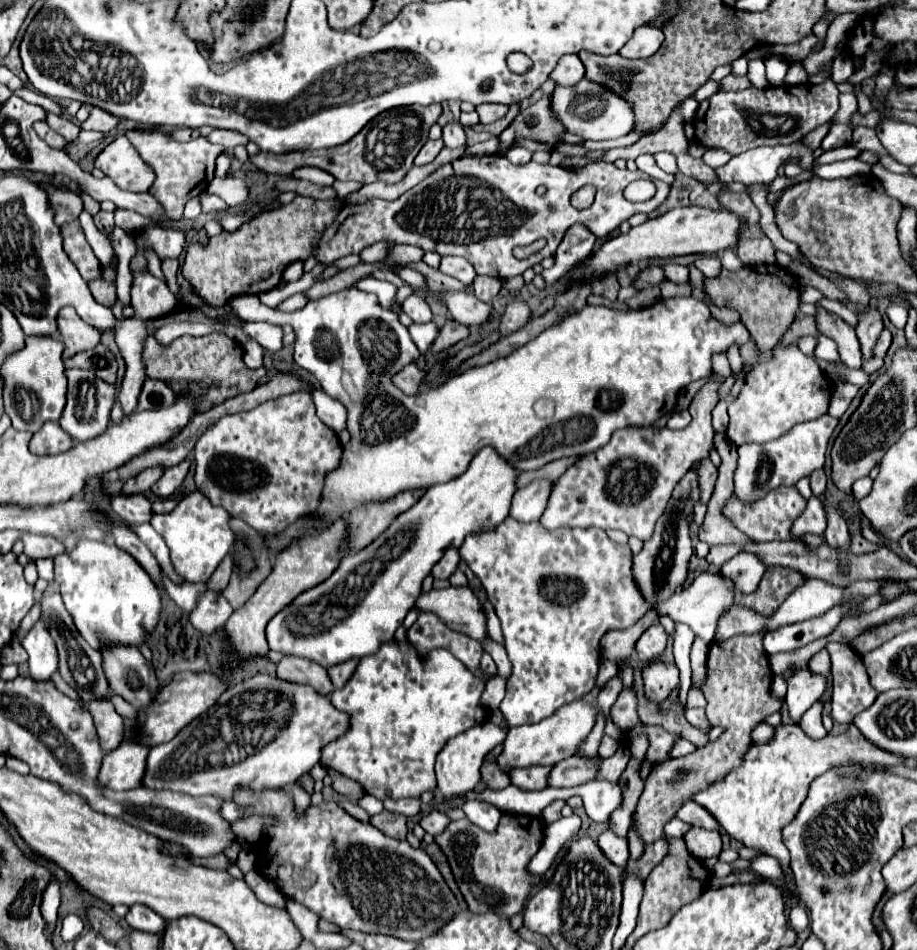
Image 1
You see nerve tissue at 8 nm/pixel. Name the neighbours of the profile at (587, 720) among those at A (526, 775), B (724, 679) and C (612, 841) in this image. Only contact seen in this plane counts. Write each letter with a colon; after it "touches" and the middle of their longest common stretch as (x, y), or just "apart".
A: touches (531, 766)
B: apart
C: apart

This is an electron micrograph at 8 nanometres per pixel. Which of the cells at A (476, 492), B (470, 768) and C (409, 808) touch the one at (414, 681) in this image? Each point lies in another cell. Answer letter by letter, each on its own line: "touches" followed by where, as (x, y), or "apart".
A: touches (378, 649)
B: touches (444, 745)
C: touches (400, 799)

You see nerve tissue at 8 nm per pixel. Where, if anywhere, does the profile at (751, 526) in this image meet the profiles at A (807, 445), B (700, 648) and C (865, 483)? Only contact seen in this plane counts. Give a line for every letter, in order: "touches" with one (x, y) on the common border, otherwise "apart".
A: touches (762, 497)
B: apart
C: apart

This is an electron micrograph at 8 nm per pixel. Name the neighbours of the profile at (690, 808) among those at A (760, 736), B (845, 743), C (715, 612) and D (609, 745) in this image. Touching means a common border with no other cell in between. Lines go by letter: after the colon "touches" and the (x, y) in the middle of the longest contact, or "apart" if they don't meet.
A: apart
B: touches (708, 811)
C: apart
D: apart

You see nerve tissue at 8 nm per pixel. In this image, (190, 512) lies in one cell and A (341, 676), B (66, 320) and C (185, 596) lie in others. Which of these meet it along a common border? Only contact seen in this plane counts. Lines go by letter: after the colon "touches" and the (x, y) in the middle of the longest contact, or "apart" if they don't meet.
A: apart
B: apart
C: touches (193, 582)

